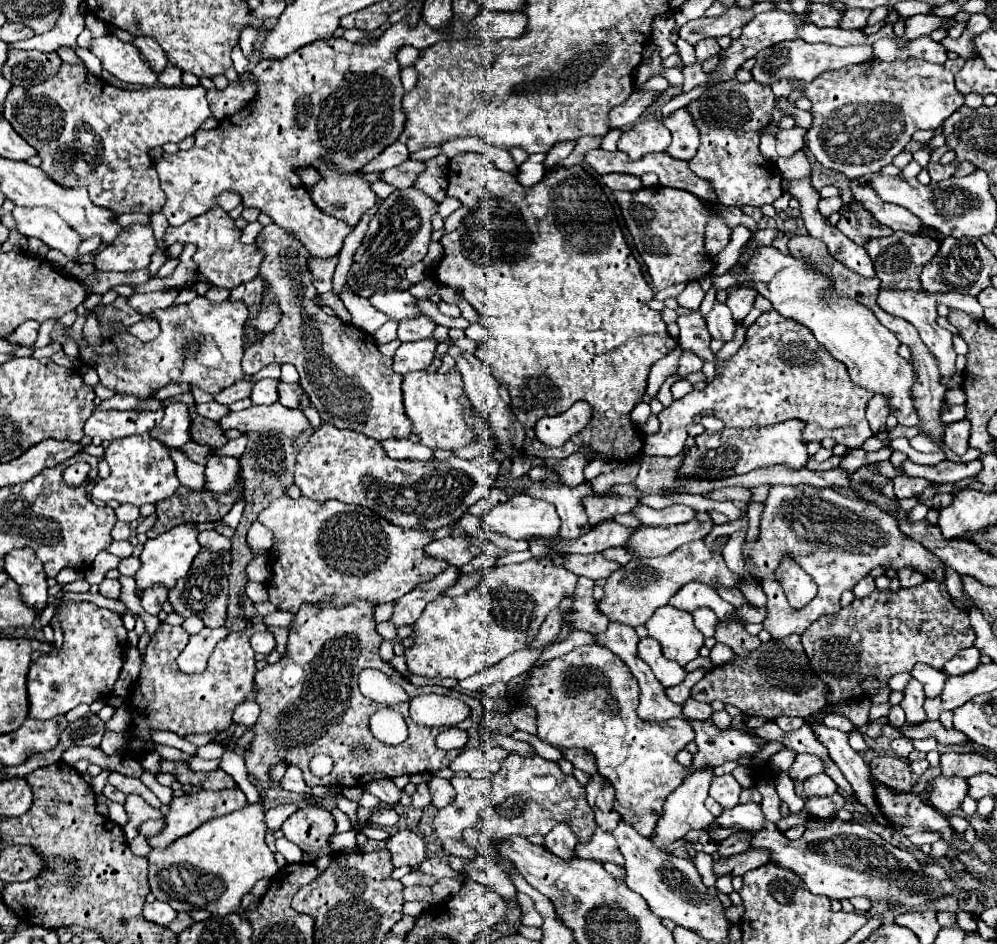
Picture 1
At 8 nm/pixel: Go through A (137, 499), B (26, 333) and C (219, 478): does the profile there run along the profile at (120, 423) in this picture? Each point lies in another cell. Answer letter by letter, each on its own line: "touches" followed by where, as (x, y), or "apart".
A: touches (129, 436)
B: apart
C: apart

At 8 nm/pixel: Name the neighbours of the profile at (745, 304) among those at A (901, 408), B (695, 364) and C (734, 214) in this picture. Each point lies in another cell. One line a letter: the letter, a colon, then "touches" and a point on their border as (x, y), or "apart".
A: touches (734, 285)
B: apart
C: apart

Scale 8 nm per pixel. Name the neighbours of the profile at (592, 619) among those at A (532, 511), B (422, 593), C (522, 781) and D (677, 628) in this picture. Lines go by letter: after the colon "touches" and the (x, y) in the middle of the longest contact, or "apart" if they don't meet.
A: apart
B: apart
C: apart
D: apart

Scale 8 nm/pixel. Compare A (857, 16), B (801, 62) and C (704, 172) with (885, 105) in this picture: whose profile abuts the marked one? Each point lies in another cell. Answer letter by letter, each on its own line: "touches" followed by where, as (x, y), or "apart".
A: apart
B: touches (821, 72)
C: touches (772, 92)

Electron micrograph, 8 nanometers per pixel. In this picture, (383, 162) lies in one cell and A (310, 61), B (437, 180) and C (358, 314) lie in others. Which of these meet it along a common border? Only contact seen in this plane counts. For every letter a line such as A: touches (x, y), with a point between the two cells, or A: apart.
A: touches (378, 154)
B: apart
C: apart

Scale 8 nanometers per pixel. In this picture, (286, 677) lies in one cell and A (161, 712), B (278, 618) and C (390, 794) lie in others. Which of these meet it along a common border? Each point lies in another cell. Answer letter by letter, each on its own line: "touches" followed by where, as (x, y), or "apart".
A: touches (254, 683)
B: touches (292, 622)
C: touches (376, 779)

